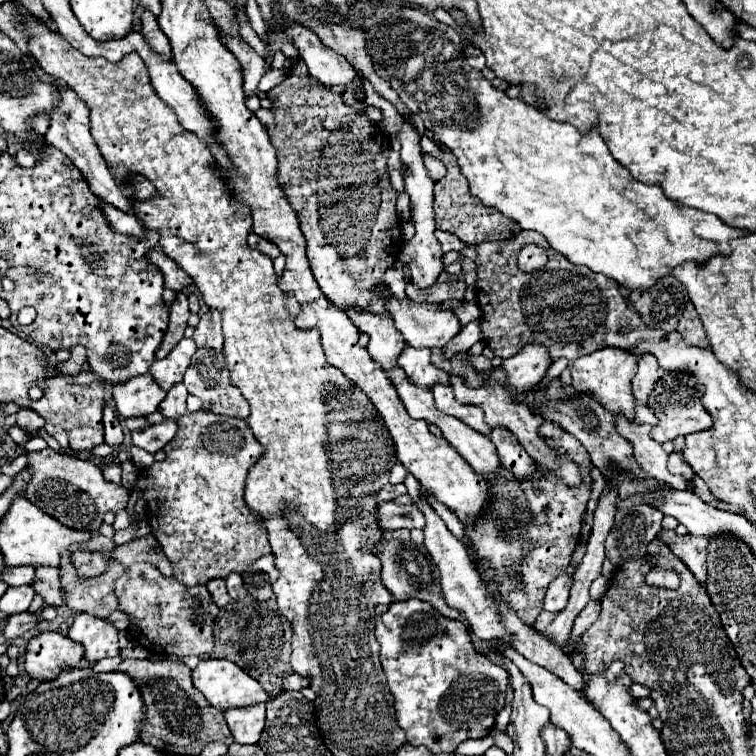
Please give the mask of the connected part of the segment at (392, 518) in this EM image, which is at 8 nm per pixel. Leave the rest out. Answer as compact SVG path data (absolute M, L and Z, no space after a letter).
M393 500L381 502L377 506L375 518L377 518L377 524L383 532L393 532L399 528L411 530L411 528L423 528L425 526L425 518L415 504L397 506Z

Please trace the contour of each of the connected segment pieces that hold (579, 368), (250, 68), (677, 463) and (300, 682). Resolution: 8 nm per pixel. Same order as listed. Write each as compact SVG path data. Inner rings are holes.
M603 348L589 356L581 356L573 362L571 368L573 388L595 396L595 400L599 400L599 404L611 414L623 414L627 420L635 420L635 398L631 394L631 380L635 376L635 370L637 370L637 358L631 356L631 352L617 348Z
M221 36L227 50L239 60L241 64L241 72L243 72L243 90L249 96L251 92L257 90L257 84L261 80L261 76L265 74L265 58L261 54L257 54L245 40L233 40L227 36Z
M673 452L673 454L669 456L669 470L671 470L673 474L685 476L685 478L693 478L693 470L691 470L691 466L687 464L687 460L683 458L681 452Z
M289 674L289 676L285 676L283 686L285 686L285 690L301 690L301 688L309 686L309 680L299 674Z

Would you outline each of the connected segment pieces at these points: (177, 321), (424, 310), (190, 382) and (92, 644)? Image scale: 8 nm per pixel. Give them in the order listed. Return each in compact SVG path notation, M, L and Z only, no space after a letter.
M177 294L173 306L171 306L171 314L169 314L169 328L167 334L159 346L159 350L155 352L155 358L165 358L173 346L183 338L183 332L187 328L187 320L189 320L189 306L187 306L187 296L185 294Z
M377 286L377 292L383 300L387 300L387 312L395 322L395 328L405 336L407 344L413 348L443 348L455 334L461 332L459 320L455 318L455 314L451 310L439 310L441 304L431 304L431 302L413 302L413 300L397 300L389 288Z
M207 310L207 312L199 314L199 318L201 318L201 322L195 328L195 336L193 336L195 344L197 344L197 352L191 358L191 366L185 372L183 384L187 386L189 394L195 394L195 396L199 396L203 400L205 410L245 420L249 416L249 404L241 396L241 392L229 382L229 370L227 370L225 358L223 358L221 314L217 310Z
M79 614L69 628L69 638L83 644L85 654L83 658L87 662L97 662L101 658L113 658L119 654L119 642L117 642L117 628L103 622L101 618Z

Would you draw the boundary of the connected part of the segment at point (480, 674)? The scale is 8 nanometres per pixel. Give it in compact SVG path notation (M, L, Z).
M417 598L401 602L395 600L391 606L379 604L375 608L375 636L381 644L381 666L395 698L397 724L405 730L409 744L425 746L433 754L453 754L461 742L491 734L497 714L505 708L509 674L499 664L475 652L471 632L465 624L461 624L461 620L449 620L441 616L429 602Z

